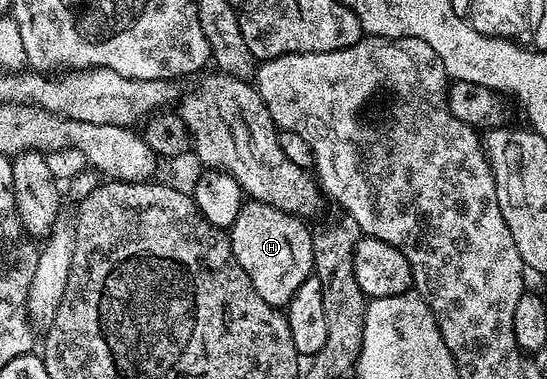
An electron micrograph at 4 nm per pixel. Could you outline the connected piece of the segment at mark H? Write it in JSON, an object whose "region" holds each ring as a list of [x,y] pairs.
{"region":[[[246,199],[241,205],[239,214],[235,218],[232,228],[227,235],[231,242],[231,250],[237,259],[237,265],[251,278],[251,286],[273,308],[284,309],[290,298],[303,286],[303,282],[313,272],[313,232],[306,221],[300,216],[293,216],[290,212],[279,210],[267,202]]]}

